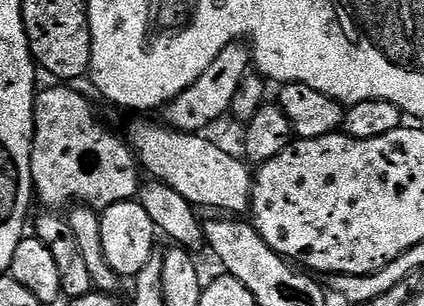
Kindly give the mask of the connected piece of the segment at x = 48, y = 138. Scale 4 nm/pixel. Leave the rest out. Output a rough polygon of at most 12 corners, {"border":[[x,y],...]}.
{"border":[[72,85],[37,90],[32,186],[48,209],[137,198],[129,144]]}

